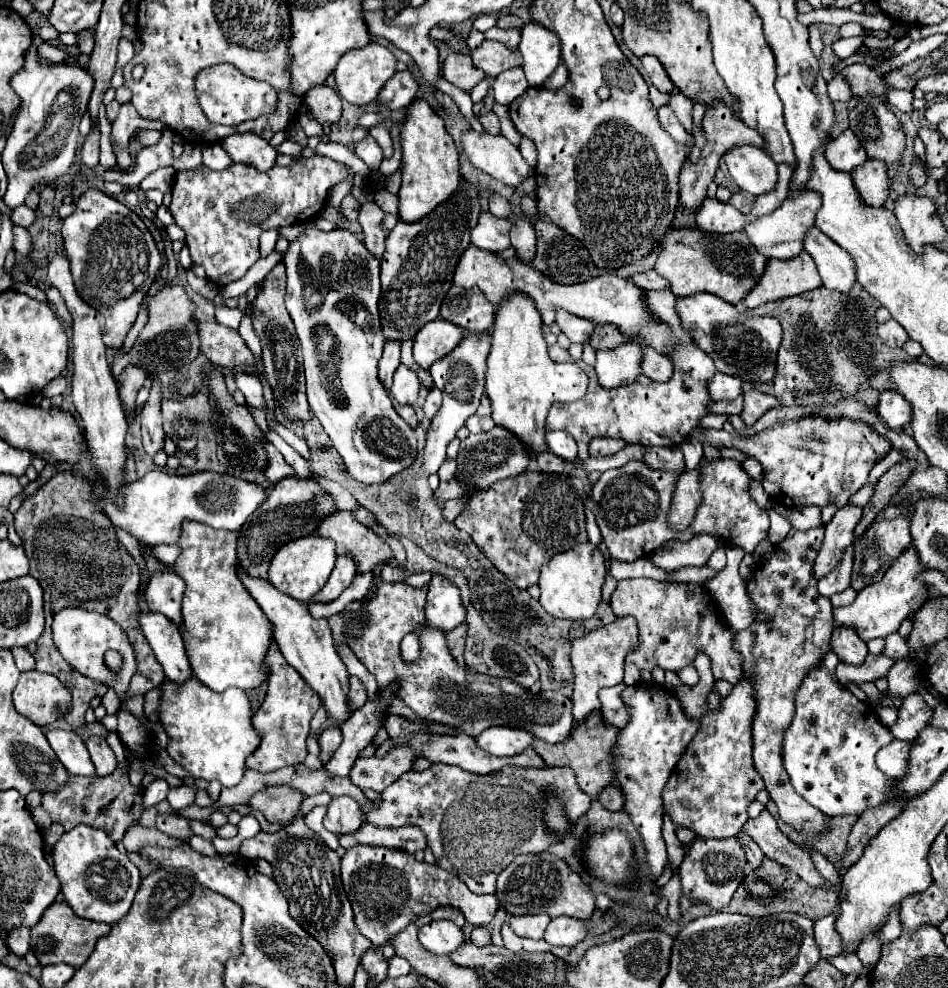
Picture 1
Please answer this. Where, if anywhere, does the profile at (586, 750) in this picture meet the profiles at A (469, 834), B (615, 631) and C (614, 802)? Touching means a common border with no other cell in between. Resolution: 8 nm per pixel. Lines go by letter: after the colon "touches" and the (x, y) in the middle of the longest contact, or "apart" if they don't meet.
A: touches (575, 778)
B: touches (588, 716)
C: touches (604, 788)

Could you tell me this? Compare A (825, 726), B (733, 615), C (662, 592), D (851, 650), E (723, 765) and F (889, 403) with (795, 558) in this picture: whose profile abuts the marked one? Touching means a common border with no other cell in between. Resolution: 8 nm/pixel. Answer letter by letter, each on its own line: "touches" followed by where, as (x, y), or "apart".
A: touches (782, 754)
B: touches (755, 608)
C: touches (739, 653)
D: touches (830, 638)
E: touches (751, 731)
F: apart

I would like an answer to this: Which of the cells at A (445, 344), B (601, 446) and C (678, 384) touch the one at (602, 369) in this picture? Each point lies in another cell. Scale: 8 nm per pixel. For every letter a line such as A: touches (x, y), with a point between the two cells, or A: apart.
A: apart
B: apart
C: touches (611, 387)

